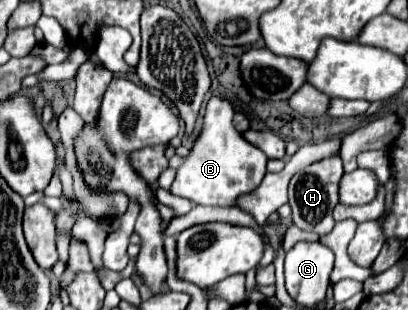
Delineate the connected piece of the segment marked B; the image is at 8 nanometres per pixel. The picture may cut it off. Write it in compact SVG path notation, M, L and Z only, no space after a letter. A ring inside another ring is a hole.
M211 97L205 111L205 127L199 135L191 155L179 167L173 181L171 193L185 197L199 205L219 205L233 207L235 199L243 193L253 191L265 175L267 157L257 147L247 143L239 131L233 127L233 107L221 97Z

